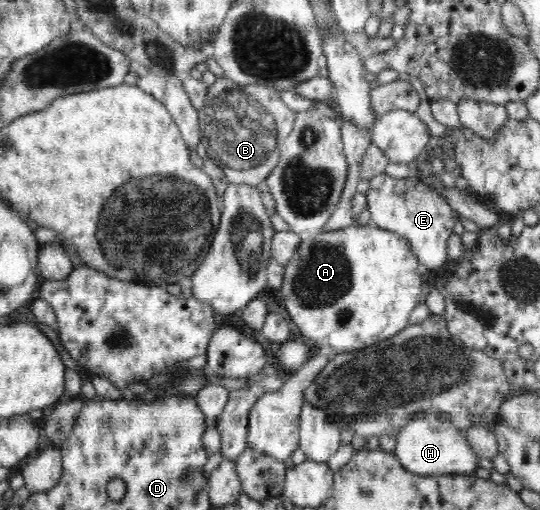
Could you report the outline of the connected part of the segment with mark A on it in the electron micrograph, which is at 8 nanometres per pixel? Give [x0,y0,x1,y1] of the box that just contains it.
[279,223,423,354]

